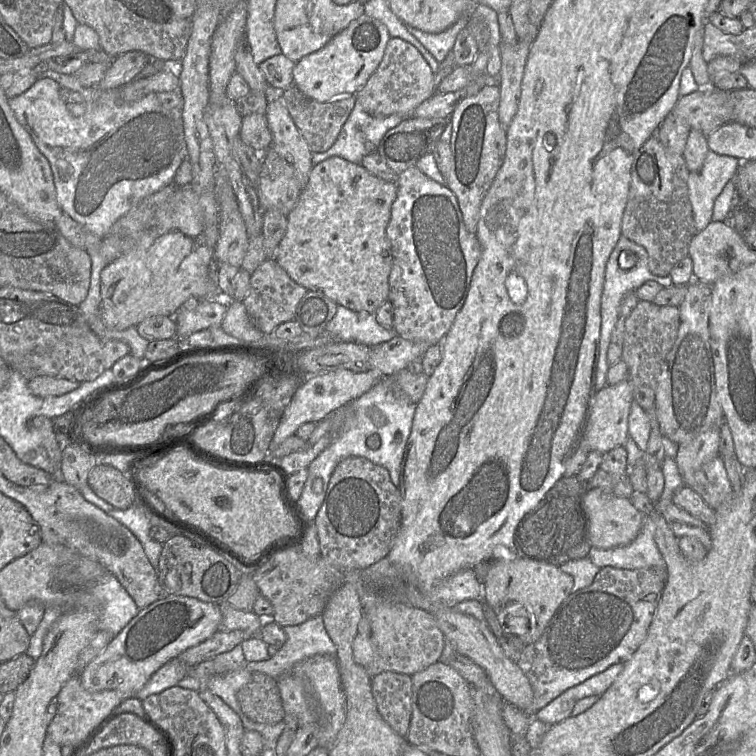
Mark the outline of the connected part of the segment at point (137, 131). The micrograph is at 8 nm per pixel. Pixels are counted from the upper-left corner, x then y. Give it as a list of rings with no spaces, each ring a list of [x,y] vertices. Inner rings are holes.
[[[40,76],[23,94],[8,99],[17,121],[50,164],[56,200],[62,211],[98,238],[105,237],[114,223],[142,199],[173,184],[176,172],[187,157],[181,109],[163,108],[155,95],[137,102],[122,102],[120,89],[104,90],[79,85],[79,93],[86,106],[85,113],[79,117],[69,112],[63,89],[46,76]]]

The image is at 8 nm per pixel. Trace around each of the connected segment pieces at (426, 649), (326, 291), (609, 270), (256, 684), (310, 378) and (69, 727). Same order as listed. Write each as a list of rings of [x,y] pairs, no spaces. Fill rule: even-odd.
[[[404,605],[363,606],[363,617],[371,627],[375,647],[373,661],[365,668],[370,679],[382,672],[396,672],[412,677],[418,672],[439,662],[446,644],[443,632],[432,614]]]
[[[338,156],[321,161],[313,166],[307,185],[288,215],[286,233],[277,248],[275,260],[308,291],[320,291],[337,305],[357,312],[375,313],[389,296],[393,255],[386,230],[396,196],[396,182],[371,174],[361,164]]]
[[[621,235],[616,246],[614,247],[613,251],[609,256],[605,268],[604,286],[601,296],[601,331],[597,349],[597,361],[595,362],[596,391],[601,390],[607,385],[607,372],[610,366],[607,359],[608,346],[615,324],[618,318],[620,317],[621,302],[627,293],[635,291],[638,287],[648,281],[657,282],[661,286],[663,286],[663,288],[674,286],[673,281],[669,275],[662,277],[654,275],[650,272],[648,268],[648,253],[644,247]],[[622,252],[632,252],[636,255],[637,260],[634,266],[628,269],[620,268],[618,264],[618,258],[620,257]]]
[[[253,672],[251,679],[238,692],[243,713],[253,722],[275,724],[283,721],[285,712],[275,678]]]
[[[337,368],[318,374],[303,374],[301,378],[301,383],[275,431],[269,445],[269,452],[278,447],[288,437],[295,435],[301,425],[324,420],[339,408],[350,404],[370,391],[383,378],[383,375],[377,370],[355,372],[349,369]]]
[[[79,675],[70,677],[55,697],[52,707],[49,705],[49,722],[46,736],[61,747],[69,747],[67,752],[78,749],[93,729],[123,701],[121,695],[113,690],[89,692],[80,683]]]

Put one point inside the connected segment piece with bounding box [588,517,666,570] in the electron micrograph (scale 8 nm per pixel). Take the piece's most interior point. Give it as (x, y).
(642, 553)

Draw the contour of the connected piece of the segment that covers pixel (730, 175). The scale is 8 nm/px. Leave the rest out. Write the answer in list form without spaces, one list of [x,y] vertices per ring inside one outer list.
[[[708,151],[701,170],[689,172],[688,195],[697,232],[712,222],[714,201],[734,178],[741,162],[735,157]]]

